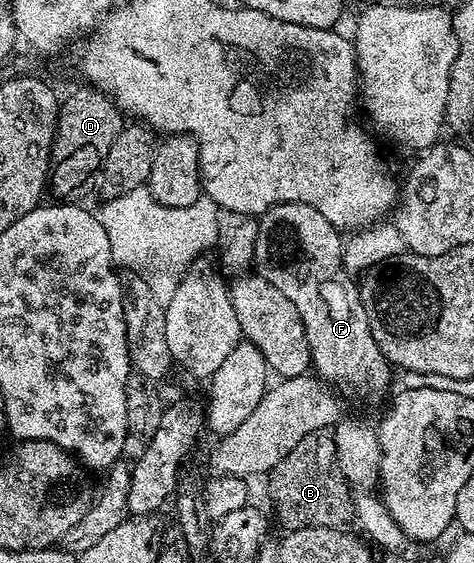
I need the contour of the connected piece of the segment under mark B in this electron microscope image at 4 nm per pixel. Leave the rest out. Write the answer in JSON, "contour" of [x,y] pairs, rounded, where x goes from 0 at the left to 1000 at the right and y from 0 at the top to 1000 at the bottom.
{"contour":[[[700,767],[656,769],[633,780],[620,798],[614,798],[595,819],[565,838],[563,853],[568,853],[568,883],[584,895],[584,911],[593,917],[595,929],[603,933],[599,936],[603,941],[646,940],[667,933],[707,940],[734,934],[734,925],[747,924],[749,883],[745,876],[734,876],[738,870],[717,842]]]}

